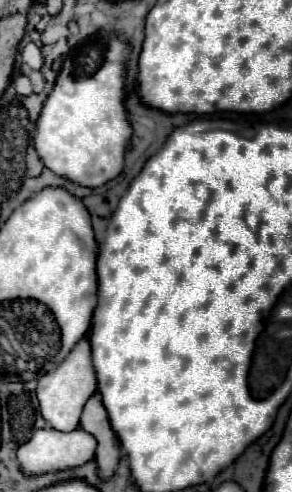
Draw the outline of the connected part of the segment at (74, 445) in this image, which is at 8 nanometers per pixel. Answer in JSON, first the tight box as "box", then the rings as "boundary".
{"box":[18,428,98,474],"boundary":[[[42,428],[34,432],[30,442],[18,448],[18,460],[26,474],[46,474],[46,472],[64,470],[64,468],[76,468],[94,458],[96,444],[98,442],[94,440],[94,436],[90,436],[90,432],[82,432],[82,428],[76,428],[72,432],[58,432],[54,428]]]}

